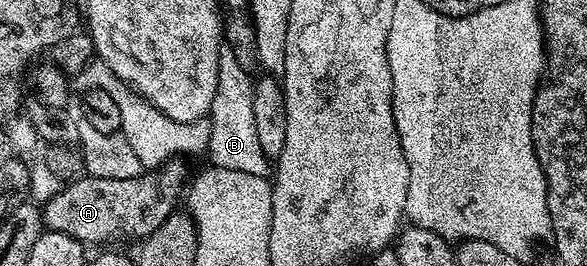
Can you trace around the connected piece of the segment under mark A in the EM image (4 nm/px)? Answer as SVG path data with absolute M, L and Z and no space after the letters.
M169 160L159 167L158 172L143 172L134 179L100 179L81 176L67 184L61 185L60 191L42 206L42 222L47 229L57 230L66 236L74 236L78 241L108 242L111 238L120 238L125 234L128 238L143 240L154 232L171 214L174 213L176 201L181 201L190 182L190 173L184 160Z

